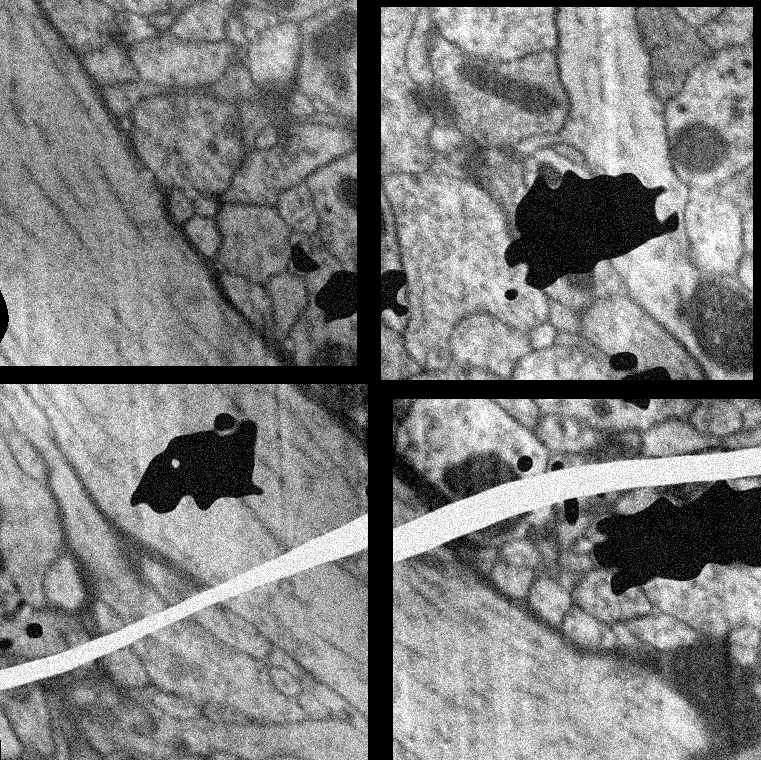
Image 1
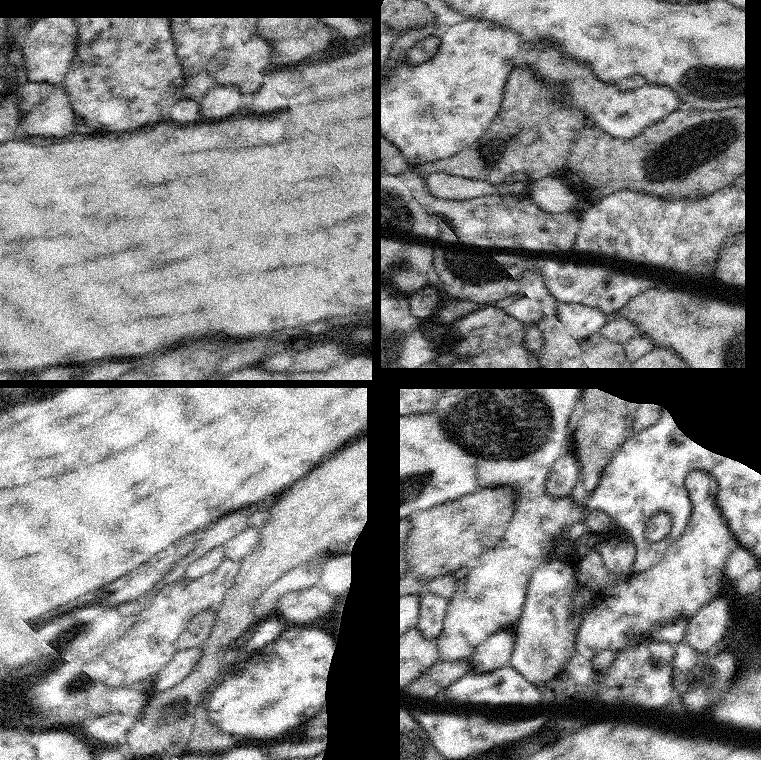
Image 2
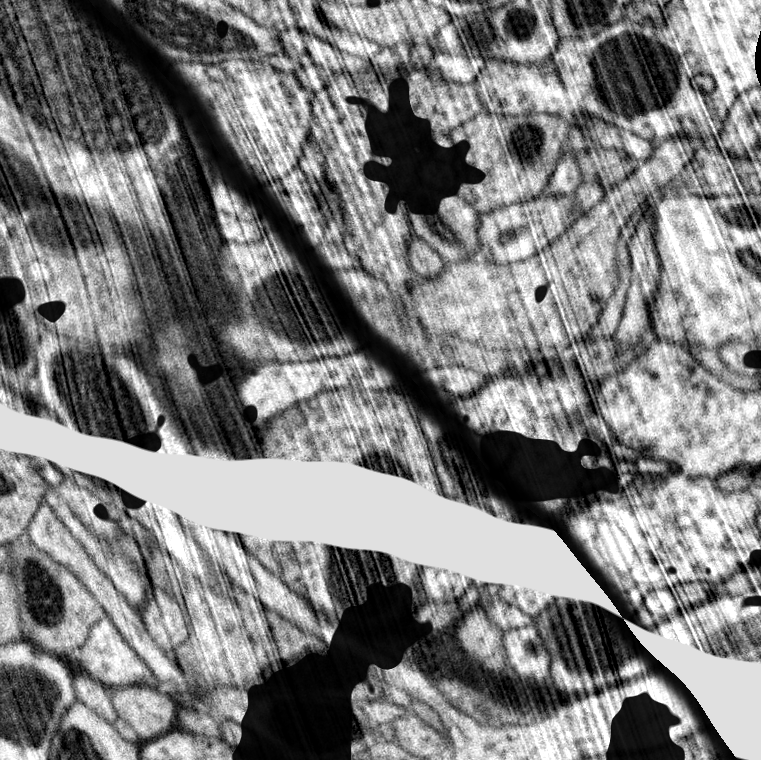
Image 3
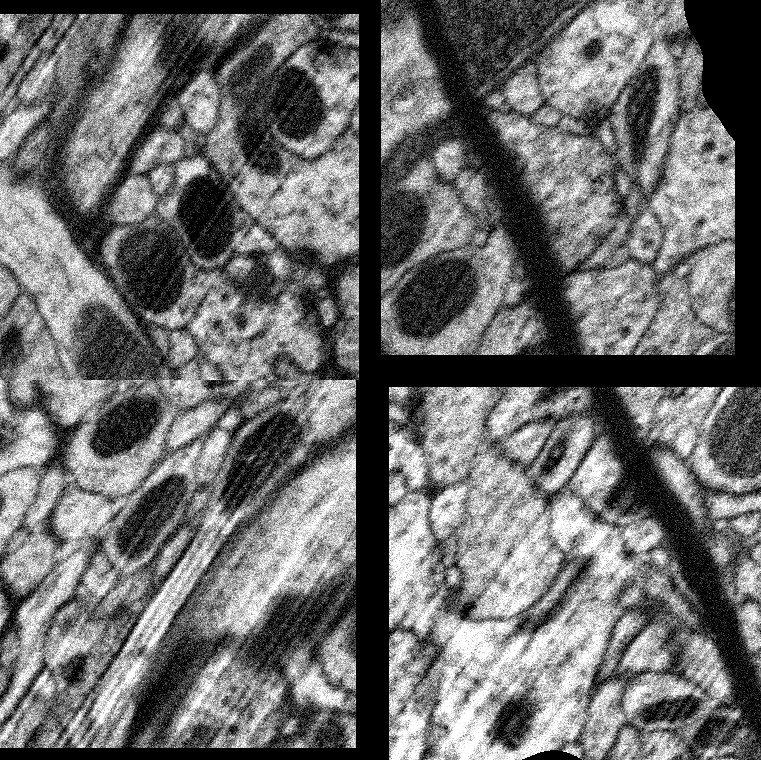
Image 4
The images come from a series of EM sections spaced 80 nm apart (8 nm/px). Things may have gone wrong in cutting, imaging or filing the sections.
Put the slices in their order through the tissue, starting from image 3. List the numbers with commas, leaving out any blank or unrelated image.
3, 4, 2, 1

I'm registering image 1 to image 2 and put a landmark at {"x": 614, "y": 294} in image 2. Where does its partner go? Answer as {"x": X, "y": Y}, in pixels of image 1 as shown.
{"x": 330, "y": 228}

